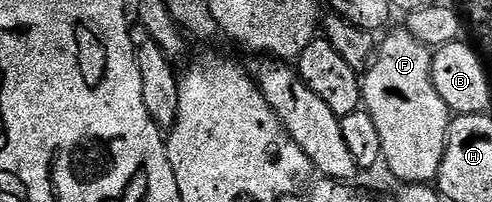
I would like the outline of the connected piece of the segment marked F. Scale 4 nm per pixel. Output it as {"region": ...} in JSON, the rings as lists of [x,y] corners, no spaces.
{"region":[[[405,28],[395,30],[377,46],[377,57],[362,75],[362,105],[373,116],[377,132],[381,136],[383,162],[391,169],[391,174],[403,184],[431,184],[438,179],[441,160],[447,147],[447,130],[451,127],[451,109],[437,96],[437,88],[431,75],[432,51],[422,46]]]}

